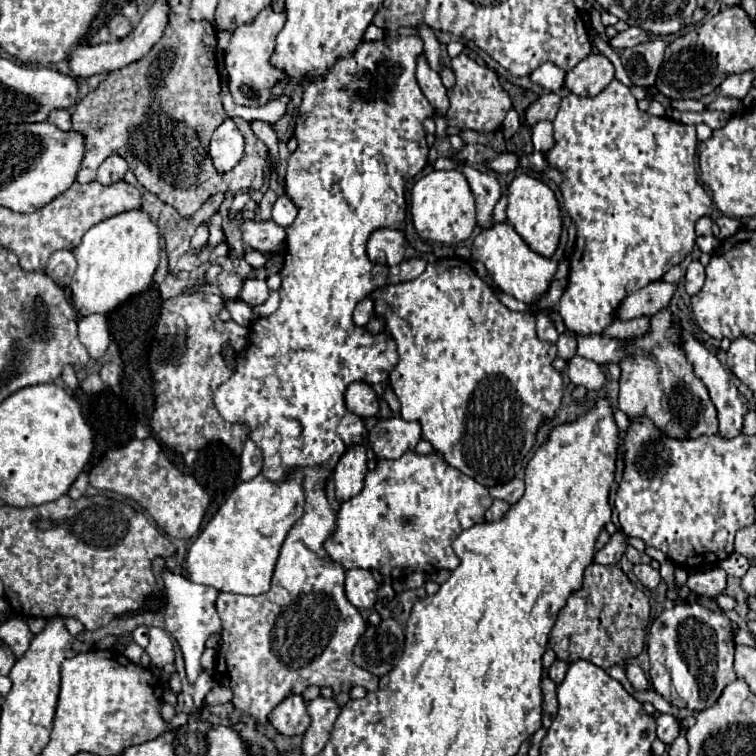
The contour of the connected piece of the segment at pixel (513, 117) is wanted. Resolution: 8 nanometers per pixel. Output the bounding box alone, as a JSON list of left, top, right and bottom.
[504,108,520,140]

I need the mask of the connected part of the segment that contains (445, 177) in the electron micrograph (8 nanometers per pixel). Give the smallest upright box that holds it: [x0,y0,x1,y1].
[412,170,476,244]

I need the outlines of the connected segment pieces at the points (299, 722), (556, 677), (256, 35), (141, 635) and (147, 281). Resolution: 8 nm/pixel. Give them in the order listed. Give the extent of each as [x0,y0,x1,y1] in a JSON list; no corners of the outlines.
[[270,696,310,736],[548,660,568,686],[224,6,286,106],[132,626,148,648],[68,210,160,316]]

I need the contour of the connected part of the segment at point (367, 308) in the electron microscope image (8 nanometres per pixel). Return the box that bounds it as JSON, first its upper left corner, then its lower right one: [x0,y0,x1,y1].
[354,298,374,326]

